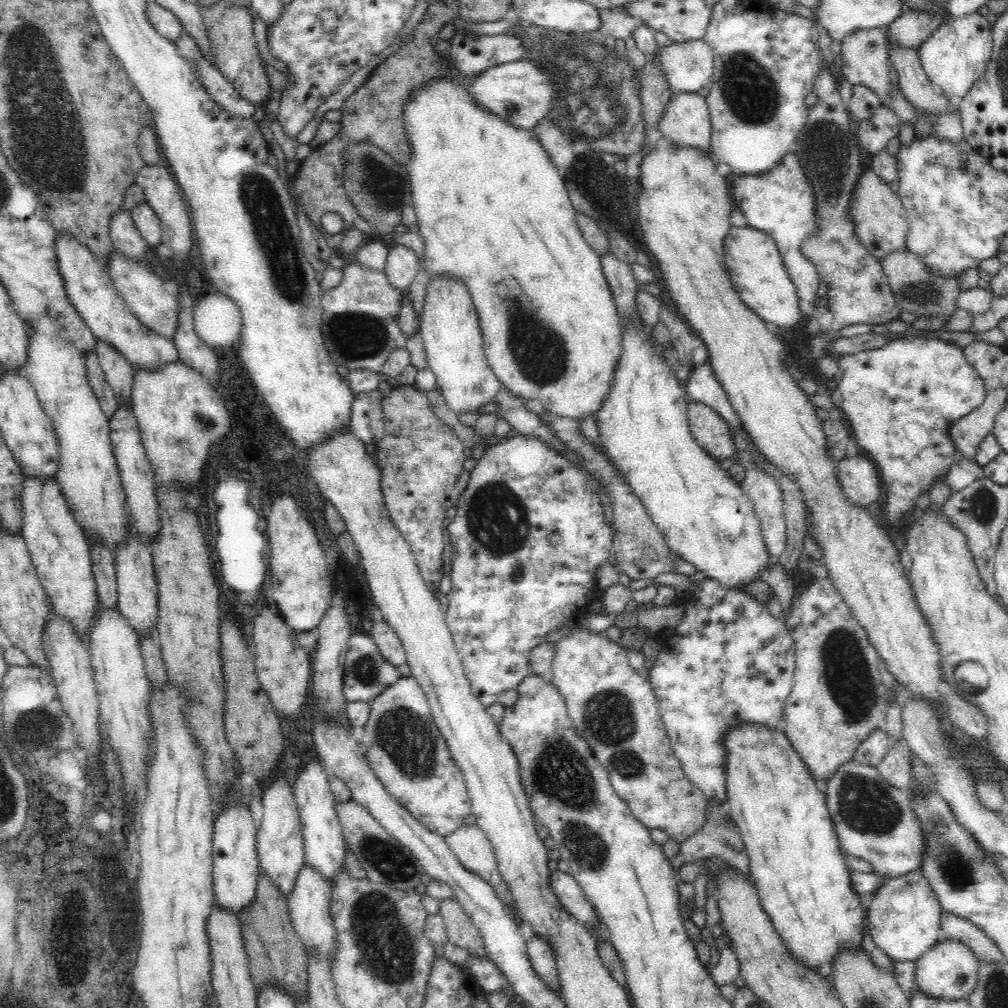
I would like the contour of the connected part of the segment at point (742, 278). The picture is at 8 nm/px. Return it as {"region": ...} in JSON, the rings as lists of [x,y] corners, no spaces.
{"region":[[[732,225],[724,238],[724,261],[732,287],[754,314],[778,327],[790,328],[800,322],[802,312],[796,286],[786,272],[778,246],[768,234],[748,226]]]}

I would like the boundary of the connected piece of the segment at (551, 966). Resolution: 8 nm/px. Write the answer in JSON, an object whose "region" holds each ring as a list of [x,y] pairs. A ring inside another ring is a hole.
{"region":[[[538,935],[532,936],[526,946],[532,968],[536,974],[543,980],[546,987],[552,989],[554,993],[560,993],[557,960],[552,947]]]}

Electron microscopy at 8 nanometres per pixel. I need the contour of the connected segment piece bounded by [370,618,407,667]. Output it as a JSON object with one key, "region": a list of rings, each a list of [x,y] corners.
{"region":[[[382,618],[376,619],[370,632],[381,655],[394,666],[407,662],[405,648],[395,630]]]}

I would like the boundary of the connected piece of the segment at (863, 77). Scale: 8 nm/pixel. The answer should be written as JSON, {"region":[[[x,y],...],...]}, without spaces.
{"region":[[[888,25],[878,28],[865,28],[852,31],[846,38],[841,41],[841,58],[843,65],[841,71],[850,84],[862,84],[870,87],[876,95],[878,95],[880,105],[887,106],[887,98],[889,97],[890,79],[888,67],[888,47],[887,47],[887,33]]]}

